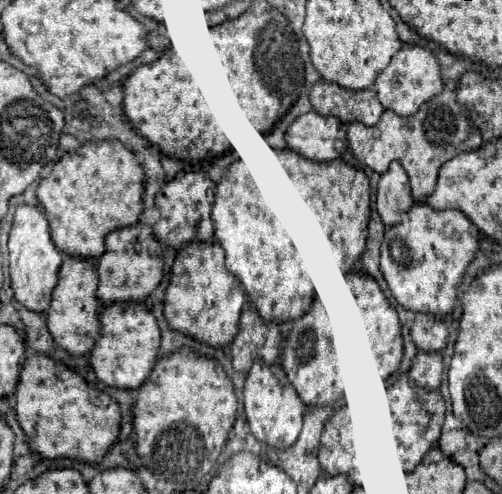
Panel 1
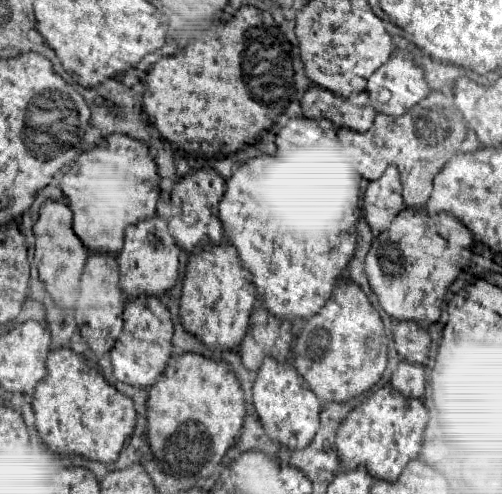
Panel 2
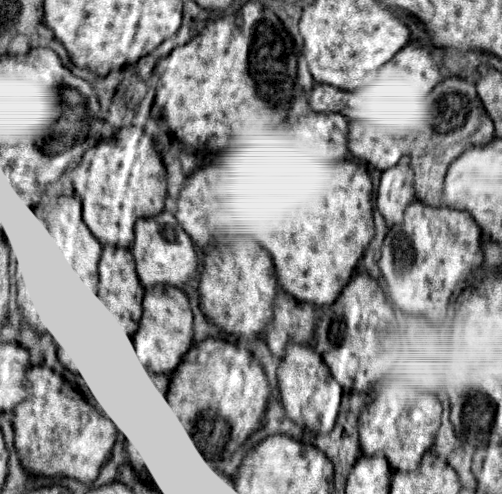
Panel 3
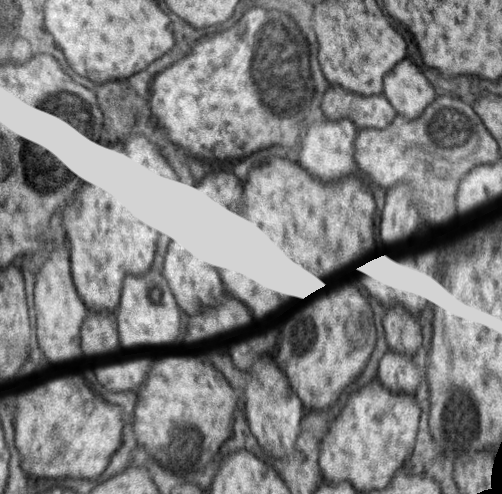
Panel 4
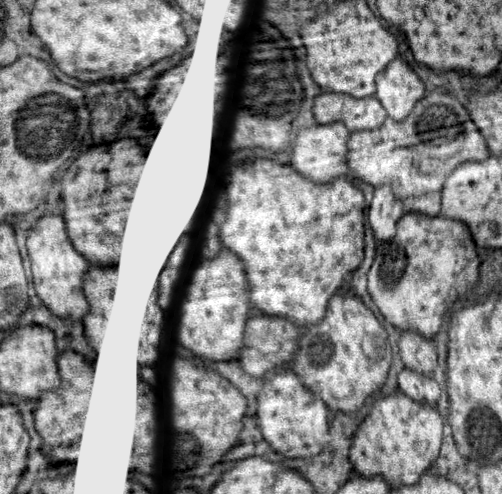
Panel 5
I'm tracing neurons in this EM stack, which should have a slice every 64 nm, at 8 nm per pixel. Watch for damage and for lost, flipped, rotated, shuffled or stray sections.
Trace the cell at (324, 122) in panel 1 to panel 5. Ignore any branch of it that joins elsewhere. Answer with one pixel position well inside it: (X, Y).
(323, 155)

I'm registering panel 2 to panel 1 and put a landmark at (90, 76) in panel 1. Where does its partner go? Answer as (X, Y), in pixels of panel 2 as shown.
(116, 66)

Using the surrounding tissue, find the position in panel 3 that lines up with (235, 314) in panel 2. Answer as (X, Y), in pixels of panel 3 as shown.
(256, 298)

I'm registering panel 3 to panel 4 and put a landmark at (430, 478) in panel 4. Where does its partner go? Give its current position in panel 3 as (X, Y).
(451, 470)

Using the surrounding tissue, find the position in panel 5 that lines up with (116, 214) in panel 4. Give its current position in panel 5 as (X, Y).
(116, 176)

